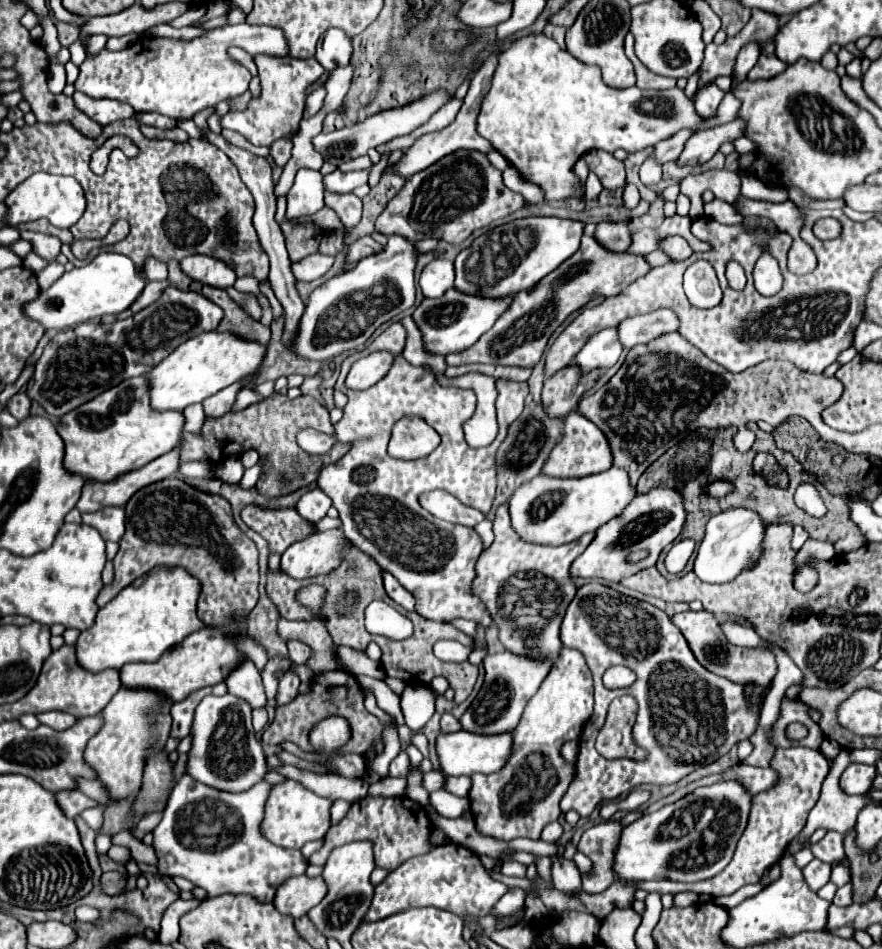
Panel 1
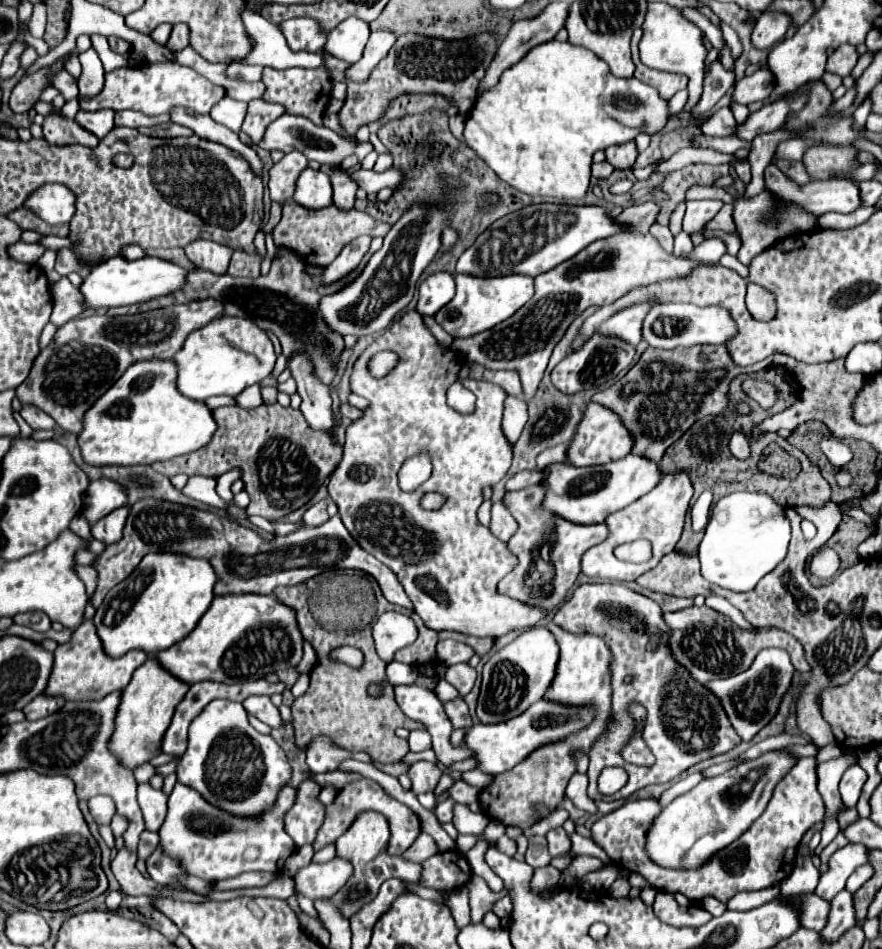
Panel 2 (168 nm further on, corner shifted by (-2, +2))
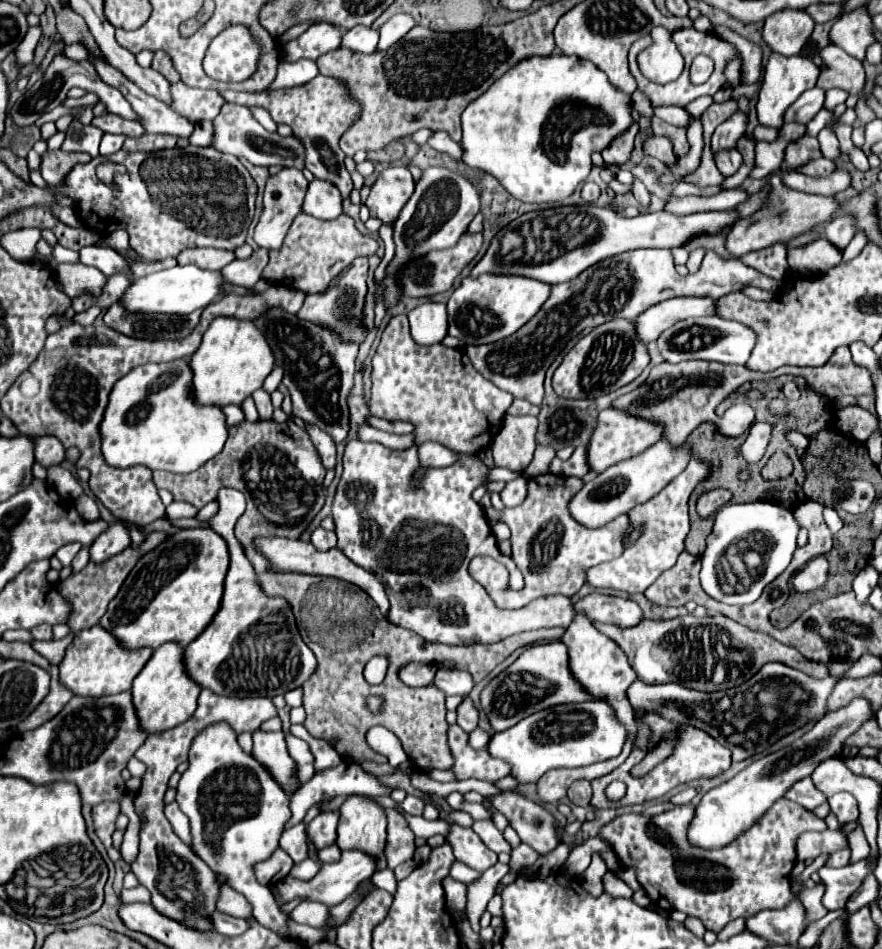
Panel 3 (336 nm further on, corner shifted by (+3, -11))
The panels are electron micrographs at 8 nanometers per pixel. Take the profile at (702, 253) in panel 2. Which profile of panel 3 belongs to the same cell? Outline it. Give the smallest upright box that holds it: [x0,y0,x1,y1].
[727,177,839,257]

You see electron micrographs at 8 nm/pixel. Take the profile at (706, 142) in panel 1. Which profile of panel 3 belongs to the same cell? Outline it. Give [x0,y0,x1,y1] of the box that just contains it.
[783,87,825,125]

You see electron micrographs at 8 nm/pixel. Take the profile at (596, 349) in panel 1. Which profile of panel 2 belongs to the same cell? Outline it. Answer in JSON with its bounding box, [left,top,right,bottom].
[600,300,658,344]

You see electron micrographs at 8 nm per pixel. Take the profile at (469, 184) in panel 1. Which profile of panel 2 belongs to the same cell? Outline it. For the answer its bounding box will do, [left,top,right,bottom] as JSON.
[272,202,390,266]

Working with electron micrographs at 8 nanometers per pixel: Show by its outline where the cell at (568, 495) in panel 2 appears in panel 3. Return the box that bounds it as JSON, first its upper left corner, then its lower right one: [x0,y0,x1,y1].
[569,441,691,529]

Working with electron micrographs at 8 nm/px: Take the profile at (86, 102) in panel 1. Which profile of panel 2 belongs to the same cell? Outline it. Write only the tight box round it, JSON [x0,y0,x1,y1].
[74,110,114,140]

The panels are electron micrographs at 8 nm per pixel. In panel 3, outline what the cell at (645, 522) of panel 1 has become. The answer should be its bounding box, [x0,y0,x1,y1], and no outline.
[585,459,709,594]

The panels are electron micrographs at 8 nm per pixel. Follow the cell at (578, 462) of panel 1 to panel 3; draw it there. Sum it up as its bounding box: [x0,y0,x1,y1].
[587,409,661,473]

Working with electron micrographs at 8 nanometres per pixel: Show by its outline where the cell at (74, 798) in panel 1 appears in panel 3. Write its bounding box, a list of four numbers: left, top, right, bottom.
[91,803,119,849]

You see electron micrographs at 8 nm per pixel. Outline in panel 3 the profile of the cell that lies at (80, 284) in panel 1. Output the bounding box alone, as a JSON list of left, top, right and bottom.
[119,265,223,315]

